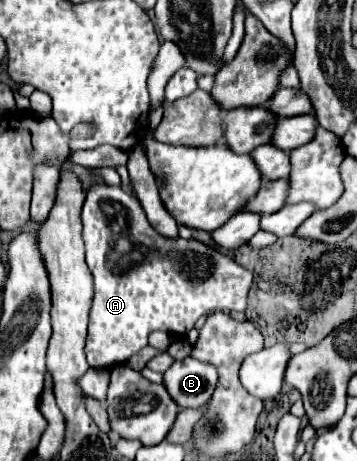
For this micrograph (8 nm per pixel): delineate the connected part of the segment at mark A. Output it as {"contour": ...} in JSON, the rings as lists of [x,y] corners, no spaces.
{"contour":[[[94,183],[82,207],[86,265],[94,277],[86,361],[94,369],[128,361],[148,345],[152,331],[186,335],[210,309],[244,311],[252,273],[230,257],[190,239],[166,239],[146,219],[140,203],[122,187]]]}

